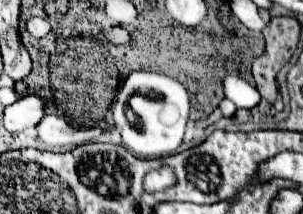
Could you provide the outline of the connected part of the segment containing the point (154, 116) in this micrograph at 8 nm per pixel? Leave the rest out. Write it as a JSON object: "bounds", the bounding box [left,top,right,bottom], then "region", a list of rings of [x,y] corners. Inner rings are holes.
{"bounds":[112,70,190,158],"region":[[[144,70],[132,72],[126,78],[126,82],[120,88],[116,102],[112,106],[116,128],[122,134],[122,146],[138,158],[162,158],[162,156],[174,154],[176,148],[182,144],[182,138],[184,138],[184,130],[186,130],[186,122],[188,122],[188,110],[190,110],[188,92],[180,82],[176,82],[170,76],[156,74],[156,72],[144,72]]]}

